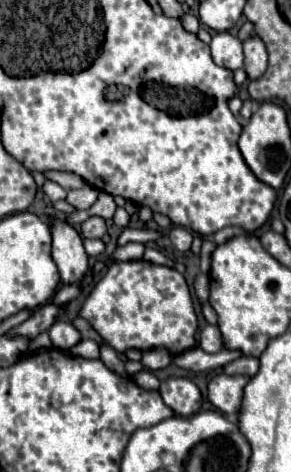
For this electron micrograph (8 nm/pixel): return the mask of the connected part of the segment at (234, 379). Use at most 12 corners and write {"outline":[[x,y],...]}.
{"outline":[[220,373],[208,399],[222,413],[238,415],[252,377]]}

